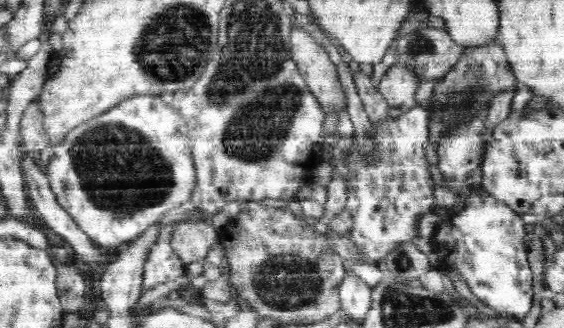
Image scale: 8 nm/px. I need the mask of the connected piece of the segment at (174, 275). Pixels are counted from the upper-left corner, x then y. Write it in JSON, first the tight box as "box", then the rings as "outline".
{"box":[142,223,185,290],"outline":[[[174,223],[160,230],[155,244],[149,248],[149,254],[143,265],[142,286],[145,290],[181,278],[185,264],[170,245]]]}

